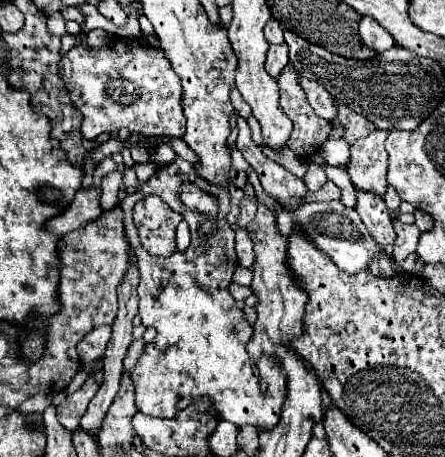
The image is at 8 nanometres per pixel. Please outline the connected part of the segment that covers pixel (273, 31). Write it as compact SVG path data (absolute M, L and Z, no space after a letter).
M269 19L269 23L265 25L265 39L267 39L271 45L281 45L281 43L285 43L285 39L283 39L283 29L281 29L279 21Z

